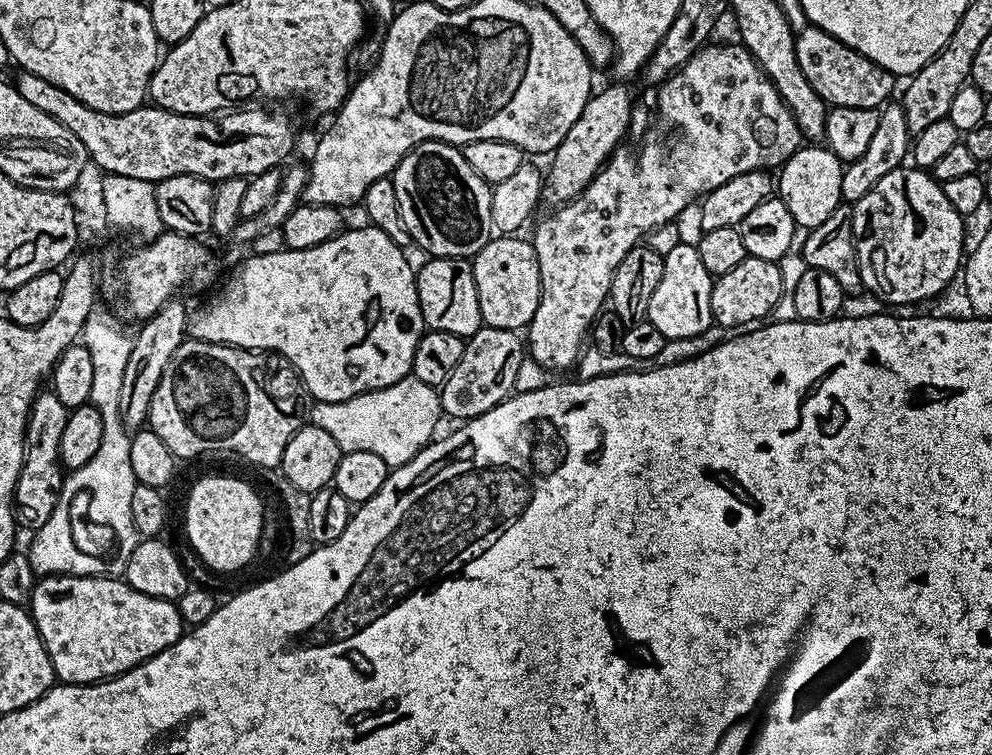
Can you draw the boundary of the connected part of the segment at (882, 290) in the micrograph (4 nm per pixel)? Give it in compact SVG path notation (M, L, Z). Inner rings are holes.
M901 166L890 174L886 174L886 178L882 178L882 182L878 182L878 186L874 186L874 190L870 190L870 194L855 201L852 208L852 237L856 240L856 261L860 267L865 289L869 293L872 291L878 299L885 300L888 304L916 304L919 300L928 300L931 296L938 295L955 276L957 279L958 273L961 271L962 261L966 256L964 224L966 224L965 217L960 216L958 210L954 210L954 206L950 206L950 201L947 200L940 181L935 180L927 171L915 166Z

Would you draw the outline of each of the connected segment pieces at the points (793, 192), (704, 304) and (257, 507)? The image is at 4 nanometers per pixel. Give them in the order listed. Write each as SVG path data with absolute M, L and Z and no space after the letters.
M802 146L786 163L778 169L778 198L790 210L790 218L794 218L797 229L807 230L814 226L822 226L830 214L834 214L836 208L841 207L842 201L842 174L845 165L826 146Z
M695 243L676 244L674 250L663 253L663 258L662 282L658 282L658 290L654 290L650 297L646 318L658 326L658 330L662 330L665 340L694 338L714 322L710 306L714 277L708 273L706 266L702 266L702 258L698 258Z
M204 476L188 492L188 505L184 508L184 528L192 548L216 572L236 572L257 559L256 547L263 530L266 507L260 496L244 480L236 476Z

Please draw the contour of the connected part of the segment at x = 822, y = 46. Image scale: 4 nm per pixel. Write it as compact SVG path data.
M809 26L796 33L796 57L798 66L802 66L802 74L806 74L806 82L814 86L825 105L833 108L862 106L879 109L893 99L892 91L896 84L898 88L897 77L891 72L834 38L834 34L826 34L826 30L821 28Z

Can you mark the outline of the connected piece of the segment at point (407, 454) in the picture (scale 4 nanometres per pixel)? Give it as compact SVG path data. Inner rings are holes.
M411 374L385 388L375 388L372 392L363 392L342 402L316 402L310 408L310 422L314 426L322 426L322 430L326 430L326 434L330 434L334 442L338 442L341 453L378 454L378 458L382 458L382 462L386 462L389 469L410 462L410 458L414 458L427 444L431 444L437 435L436 427L439 426L440 420L442 421L442 413L439 391L426 386L426 382L418 382L418 378Z

